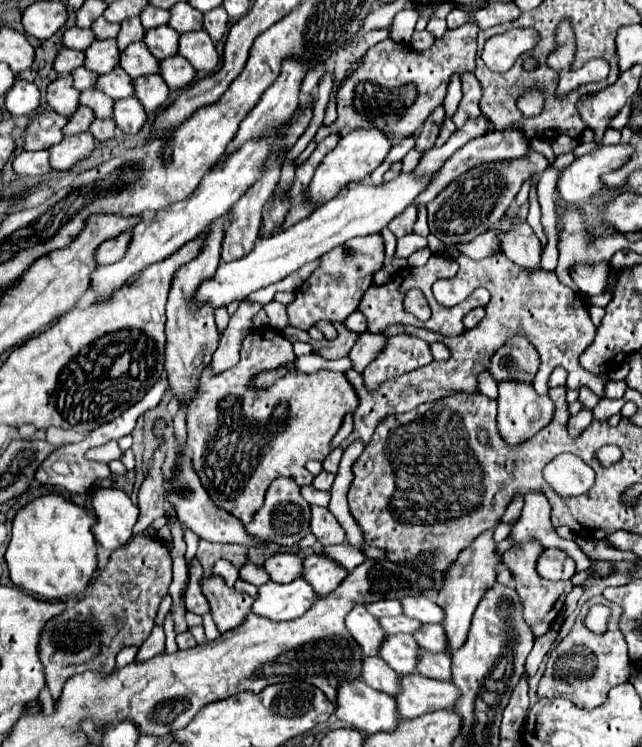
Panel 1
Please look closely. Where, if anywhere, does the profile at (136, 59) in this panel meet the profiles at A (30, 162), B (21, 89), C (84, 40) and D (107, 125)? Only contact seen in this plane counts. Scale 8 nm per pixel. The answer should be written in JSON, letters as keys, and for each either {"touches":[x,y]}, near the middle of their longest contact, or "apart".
{"A":"apart","B":"apart","C":"apart","D":"apart"}

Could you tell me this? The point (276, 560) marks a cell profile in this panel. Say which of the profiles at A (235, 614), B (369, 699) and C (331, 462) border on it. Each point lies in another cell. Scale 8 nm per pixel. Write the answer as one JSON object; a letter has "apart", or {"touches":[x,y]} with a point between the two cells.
{"A":"apart","B":"apart","C":"apart"}

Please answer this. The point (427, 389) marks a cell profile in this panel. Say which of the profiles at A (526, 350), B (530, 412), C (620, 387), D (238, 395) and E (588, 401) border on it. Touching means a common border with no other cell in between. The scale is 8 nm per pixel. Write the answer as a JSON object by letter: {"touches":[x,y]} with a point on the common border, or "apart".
{"A":{"touches":[528,341]},"B":{"touches":[536,391]},"C":{"touches":[603,387]},"D":{"touches":[354,391]},"E":{"touches":[591,390]}}

